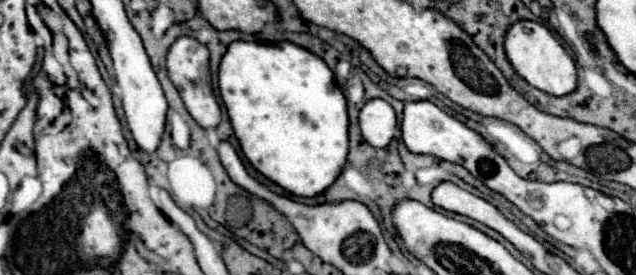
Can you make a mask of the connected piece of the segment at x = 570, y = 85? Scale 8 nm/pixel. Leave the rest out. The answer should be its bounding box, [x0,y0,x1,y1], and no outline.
[505,21,577,95]

